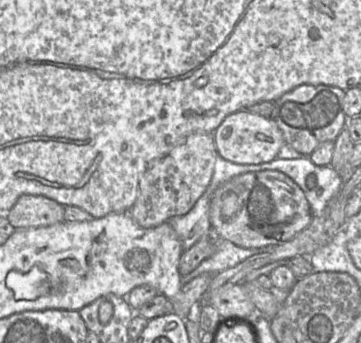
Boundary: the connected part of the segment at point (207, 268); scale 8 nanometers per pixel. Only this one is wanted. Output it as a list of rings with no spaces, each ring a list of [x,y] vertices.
[[[216,237],[215,252],[209,258],[203,260],[192,272],[181,276],[181,287],[202,273],[219,273],[223,270],[234,267],[248,257],[271,251],[272,247],[274,246],[244,248],[224,238]]]

